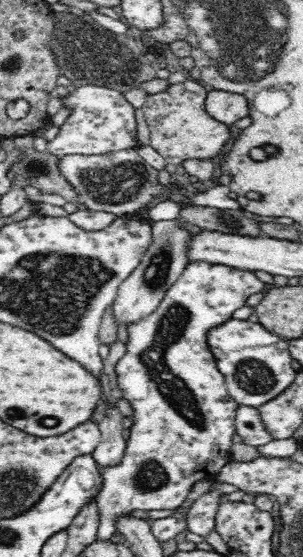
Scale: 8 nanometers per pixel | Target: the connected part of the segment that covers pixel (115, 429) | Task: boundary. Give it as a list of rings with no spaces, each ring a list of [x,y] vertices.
[[[103,401],[105,405],[105,415],[99,421],[101,439],[99,445],[95,447],[92,457],[102,467],[117,465],[123,457],[123,451],[127,447],[126,440],[123,438],[123,415],[121,415],[116,405],[110,401]]]

